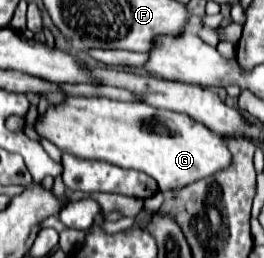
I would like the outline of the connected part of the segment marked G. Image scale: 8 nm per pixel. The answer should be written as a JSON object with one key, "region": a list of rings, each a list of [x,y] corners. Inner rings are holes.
{"region":[[[69,95],[61,103],[49,105],[47,111],[37,117],[35,131],[41,137],[55,143],[61,151],[67,151],[75,157],[109,161],[117,167],[145,171],[147,175],[151,175],[157,181],[159,191],[181,189],[187,183],[193,183],[197,179],[213,175],[215,171],[221,171],[223,167],[229,167],[229,161],[231,161],[231,153],[225,147],[223,139],[217,133],[213,133],[211,129],[207,129],[203,123],[191,119],[189,115],[165,111],[165,109],[161,111],[161,109],[155,109],[155,107],[151,107],[147,103],[139,103],[139,101],[113,101],[113,99],[105,99],[105,97],[73,97],[73,95]]]}

